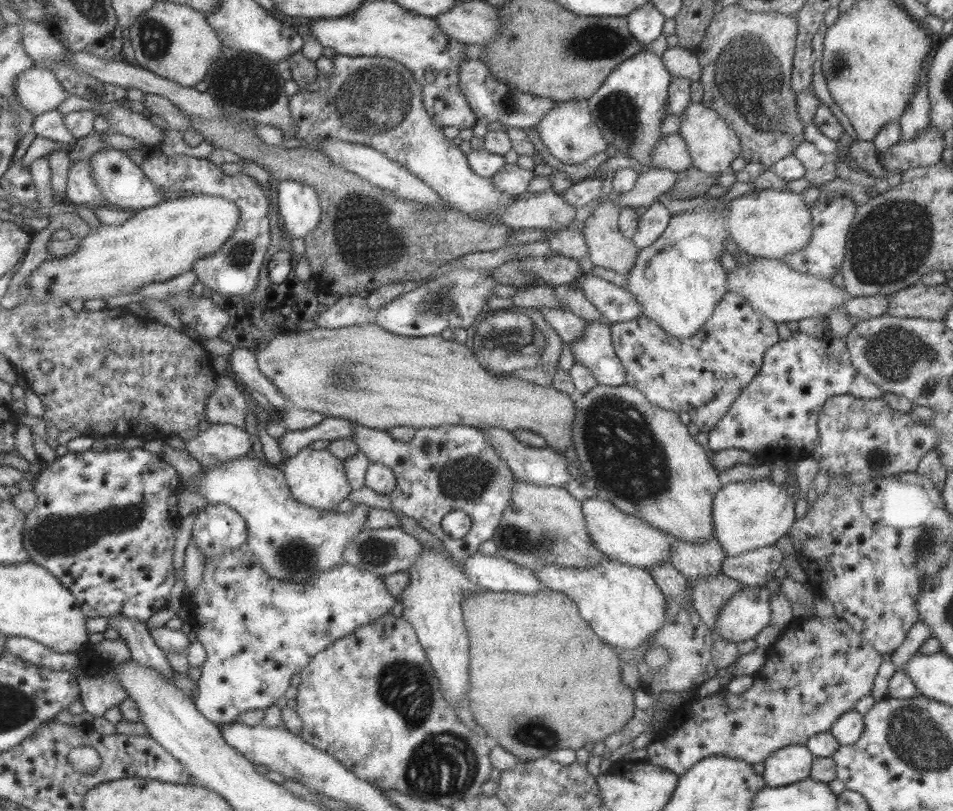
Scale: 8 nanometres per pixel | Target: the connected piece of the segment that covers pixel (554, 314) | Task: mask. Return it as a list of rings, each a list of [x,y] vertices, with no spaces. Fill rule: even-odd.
[[[539,307],[544,321],[557,333],[563,343],[573,342],[582,335],[585,320],[561,308]]]

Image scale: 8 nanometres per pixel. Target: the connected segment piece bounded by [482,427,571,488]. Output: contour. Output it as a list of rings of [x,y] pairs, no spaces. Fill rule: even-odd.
[[[485,427],[482,429],[482,433],[486,435],[486,441],[494,446],[495,454],[507,465],[516,481],[532,483],[537,486],[564,488],[565,484],[571,480],[568,473],[568,461],[563,453],[559,453],[559,451],[555,451],[549,446],[536,448],[525,445],[517,441],[511,432],[499,427]]]

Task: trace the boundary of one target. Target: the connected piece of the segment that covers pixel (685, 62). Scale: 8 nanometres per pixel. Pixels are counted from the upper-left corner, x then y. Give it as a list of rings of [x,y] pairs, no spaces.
[[[675,46],[667,48],[660,58],[667,73],[675,80],[698,81],[701,76],[701,67],[692,50]]]

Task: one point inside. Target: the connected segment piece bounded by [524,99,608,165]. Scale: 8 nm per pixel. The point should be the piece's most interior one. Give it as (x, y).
(567, 131)

